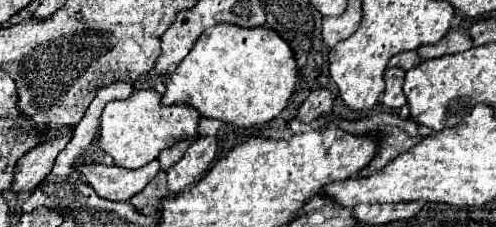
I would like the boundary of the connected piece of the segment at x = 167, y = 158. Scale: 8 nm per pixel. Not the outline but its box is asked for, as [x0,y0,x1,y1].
[158,139,192,171]

